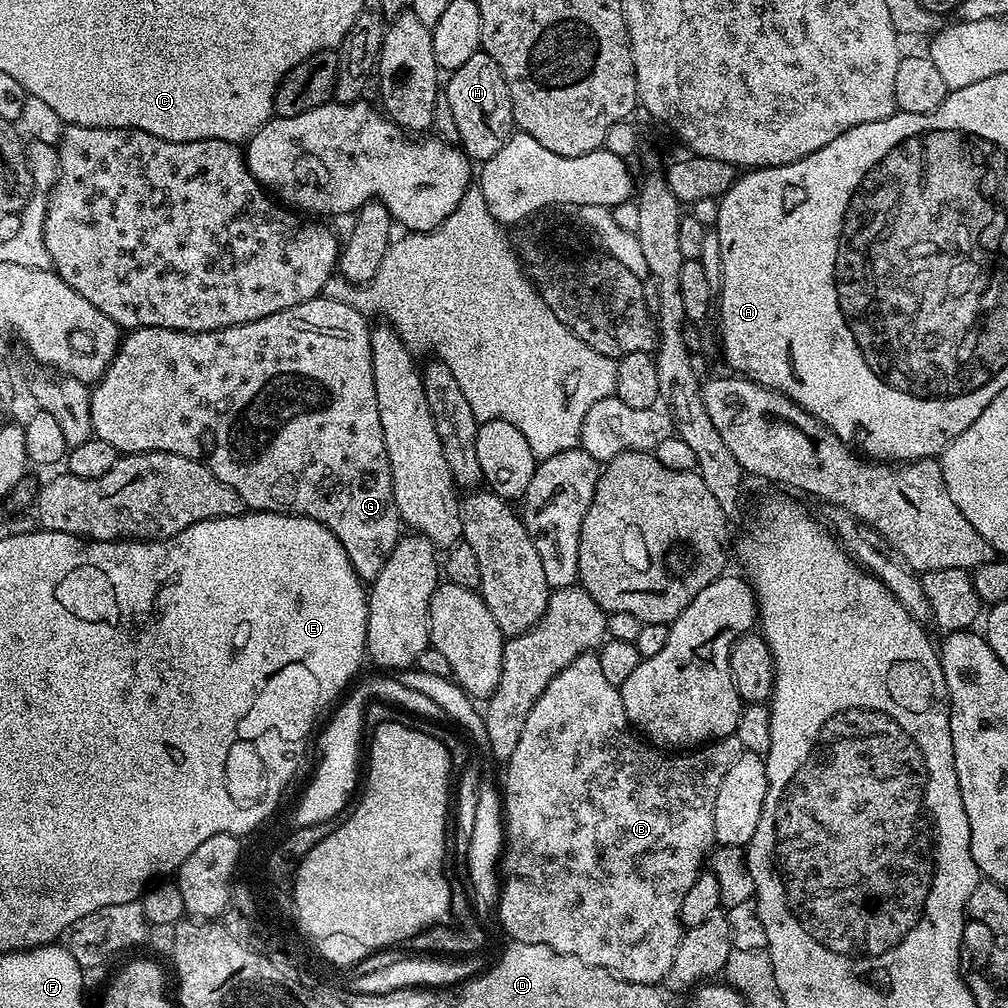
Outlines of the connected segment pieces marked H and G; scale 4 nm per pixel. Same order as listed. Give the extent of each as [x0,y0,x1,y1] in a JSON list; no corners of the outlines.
[[446,50,514,162],[90,298,402,582]]

